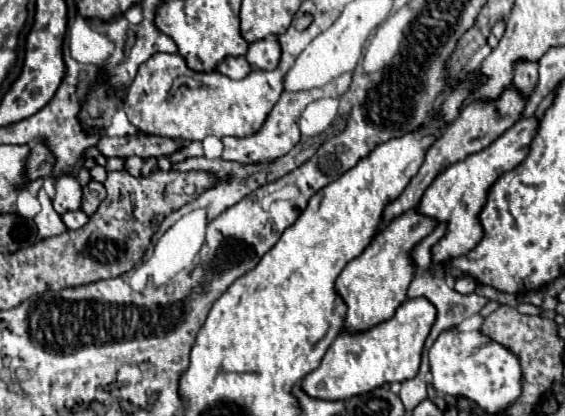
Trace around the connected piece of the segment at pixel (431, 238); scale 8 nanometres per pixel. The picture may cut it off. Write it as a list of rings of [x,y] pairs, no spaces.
[[[439,223],[431,235],[427,235],[423,241],[419,241],[419,245],[415,245],[415,249],[411,251],[411,259],[417,269],[425,271],[431,269],[431,249],[445,233],[447,233],[447,223]]]

